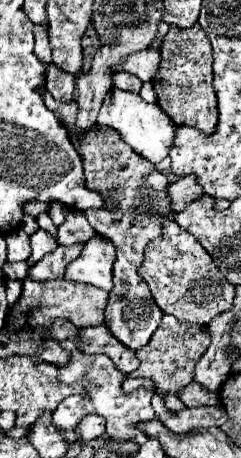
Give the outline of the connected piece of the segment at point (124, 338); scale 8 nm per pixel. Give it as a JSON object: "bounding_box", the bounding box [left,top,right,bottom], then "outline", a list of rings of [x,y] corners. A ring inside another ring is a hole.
{"bounding_box":[78,125,172,351],"outline":[[[96,125],[80,137],[78,151],[84,161],[86,187],[98,191],[104,197],[104,205],[100,209],[88,209],[84,211],[84,215],[98,235],[110,239],[116,245],[114,289],[110,291],[110,299],[106,305],[104,325],[124,347],[136,351],[150,341],[164,315],[154,303],[148,285],[140,281],[136,269],[144,255],[144,247],[152,239],[160,237],[162,219],[172,217],[172,203],[166,197],[168,179],[166,175],[158,173],[150,161],[144,161],[144,157],[124,145],[114,129],[102,129],[100,125]],[[160,205],[166,205],[166,209],[160,211]]]}

